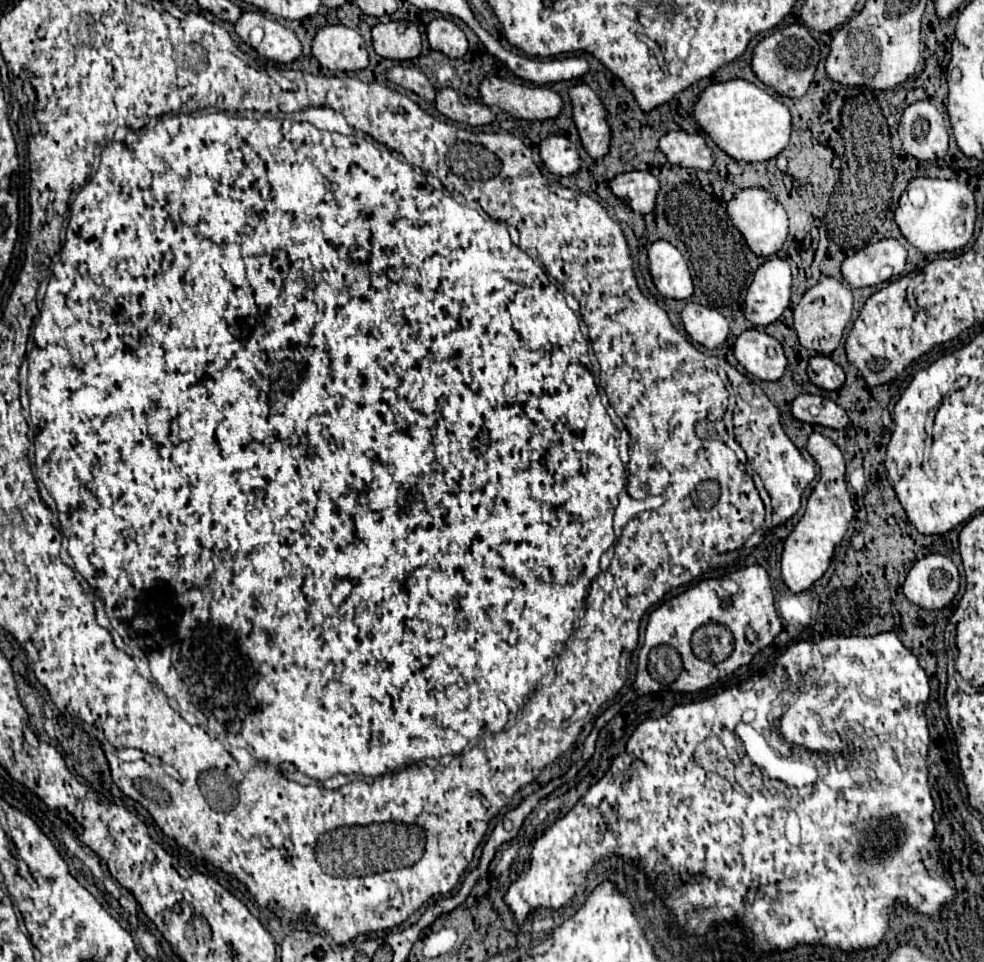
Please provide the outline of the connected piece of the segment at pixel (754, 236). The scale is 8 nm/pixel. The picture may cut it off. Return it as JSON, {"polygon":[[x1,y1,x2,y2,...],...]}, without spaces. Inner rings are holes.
{"polygon":[[746,188,734,194,734,198,726,204,726,214,730,216,732,224,742,232,748,248,762,258,776,254,788,236,788,216,782,204,764,188]]}

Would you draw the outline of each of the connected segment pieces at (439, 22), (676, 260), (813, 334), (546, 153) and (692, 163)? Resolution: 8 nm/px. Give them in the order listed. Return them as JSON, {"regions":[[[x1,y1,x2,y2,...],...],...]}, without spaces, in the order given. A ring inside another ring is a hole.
{"regions":[[[436,18,426,26,428,42,434,50,446,54,448,58,462,58,468,50,468,40,464,32,446,18]],[[656,240,648,246,648,268,652,280,656,278,654,284,662,296,676,300,692,296,694,286,688,266,678,248,674,248,670,242]],[[822,278,816,286,808,288,794,308,794,330,798,334,800,344,806,350,814,350,818,354,832,354,840,344,842,332,852,316,852,292,848,286,834,278]],[[548,136,540,142,542,164,556,176,570,176,580,170,580,156,576,146,564,136]],[[666,132,658,140,658,148,666,154,668,162,676,166,710,170,714,164,712,150,706,146,704,138,688,132]]]}

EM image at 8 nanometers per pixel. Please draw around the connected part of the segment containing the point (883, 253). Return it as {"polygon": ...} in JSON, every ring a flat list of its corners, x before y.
{"polygon":[[878,240,876,244,848,256,840,272,850,286,876,286,904,272,906,250,898,240]]}

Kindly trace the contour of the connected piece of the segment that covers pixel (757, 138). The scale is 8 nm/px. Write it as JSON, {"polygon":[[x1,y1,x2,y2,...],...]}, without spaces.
{"polygon":[[740,78,706,86,694,104,694,120,720,150,734,160,744,162,764,162,776,158,786,148,792,132,792,116,788,108,766,90]]}

